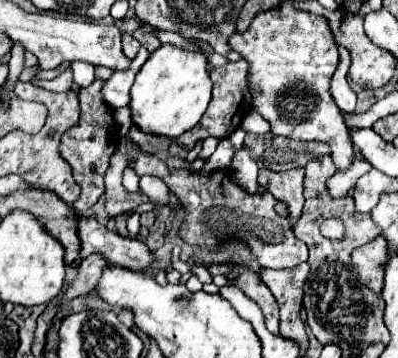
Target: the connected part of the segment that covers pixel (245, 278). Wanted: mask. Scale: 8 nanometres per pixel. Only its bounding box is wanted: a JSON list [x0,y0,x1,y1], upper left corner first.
[231,266,279,334]

